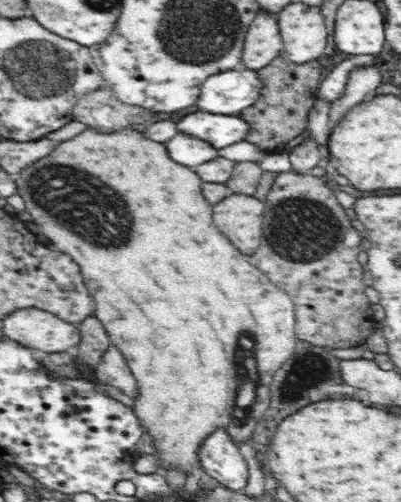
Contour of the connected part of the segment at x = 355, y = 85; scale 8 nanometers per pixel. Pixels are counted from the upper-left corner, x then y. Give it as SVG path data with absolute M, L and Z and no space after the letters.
M375 64L361 66L361 68L355 68L351 71L345 92L338 99L331 101L330 126L335 126L350 108L363 102L365 96L381 86L381 73L379 72Z

